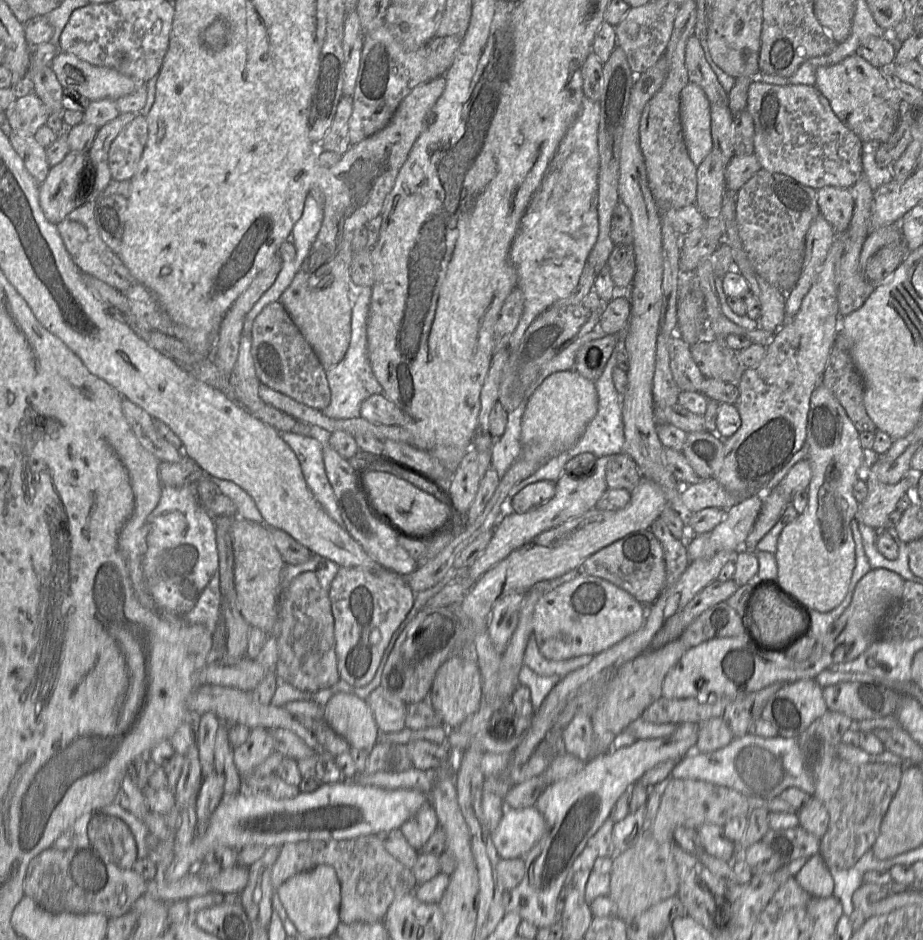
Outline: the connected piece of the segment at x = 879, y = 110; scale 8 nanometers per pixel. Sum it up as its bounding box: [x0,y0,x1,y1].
[815,53,900,145]

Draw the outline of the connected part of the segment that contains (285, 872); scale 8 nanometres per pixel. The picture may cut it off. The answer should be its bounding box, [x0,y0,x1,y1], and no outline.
[271,834,418,924]

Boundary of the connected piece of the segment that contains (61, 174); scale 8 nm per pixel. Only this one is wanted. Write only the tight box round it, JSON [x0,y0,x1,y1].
[39,150,92,225]

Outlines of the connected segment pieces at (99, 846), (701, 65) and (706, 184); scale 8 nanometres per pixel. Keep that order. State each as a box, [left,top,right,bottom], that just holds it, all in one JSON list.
[[88,815,138,869],[685,36,728,105],[695,145,726,218]]

